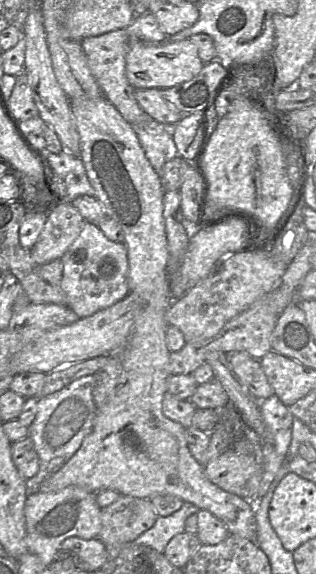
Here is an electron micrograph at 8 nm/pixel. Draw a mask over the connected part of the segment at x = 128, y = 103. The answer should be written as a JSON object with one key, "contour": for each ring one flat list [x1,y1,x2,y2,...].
{"contour":[[126,29,111,30,109,32,83,38,80,42,86,55,88,66,104,96,132,125,142,124,153,119,138,104,135,98,135,89,126,76,126,54,131,37]]}

